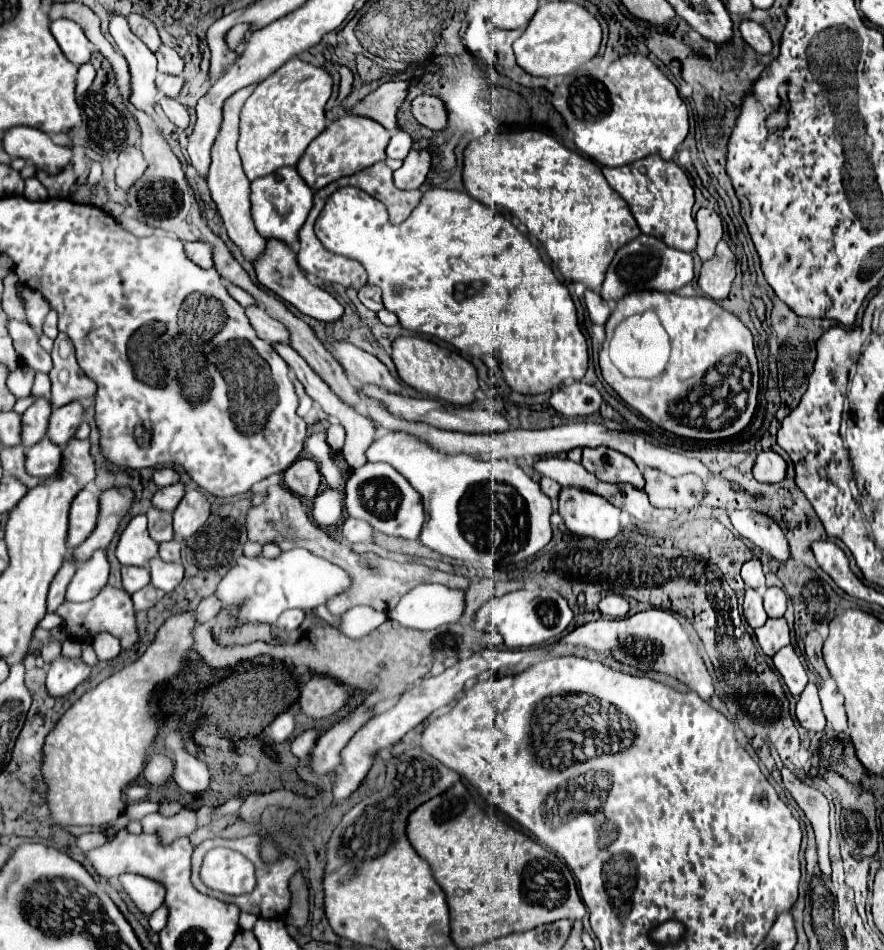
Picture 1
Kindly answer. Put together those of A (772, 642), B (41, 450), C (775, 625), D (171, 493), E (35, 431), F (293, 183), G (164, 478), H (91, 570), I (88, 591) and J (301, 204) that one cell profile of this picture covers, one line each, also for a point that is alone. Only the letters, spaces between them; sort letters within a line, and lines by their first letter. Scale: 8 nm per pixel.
A C
B
D
E
F J
G
H I

